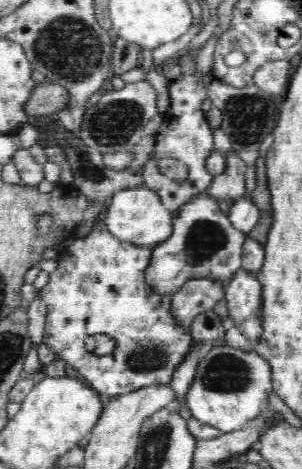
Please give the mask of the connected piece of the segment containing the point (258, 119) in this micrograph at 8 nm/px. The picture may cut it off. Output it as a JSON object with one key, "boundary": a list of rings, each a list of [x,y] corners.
{"boundary":[[[212,79],[207,85],[207,92],[213,107],[220,109],[223,115],[221,129],[228,135],[232,149],[236,150],[238,155],[248,164],[248,169],[244,173],[245,195],[248,197],[256,187],[255,161],[259,157],[258,149],[260,149],[260,144],[266,135],[270,131],[274,131],[280,103],[274,101],[273,93],[262,90],[255,83],[244,87],[234,87]]]}

